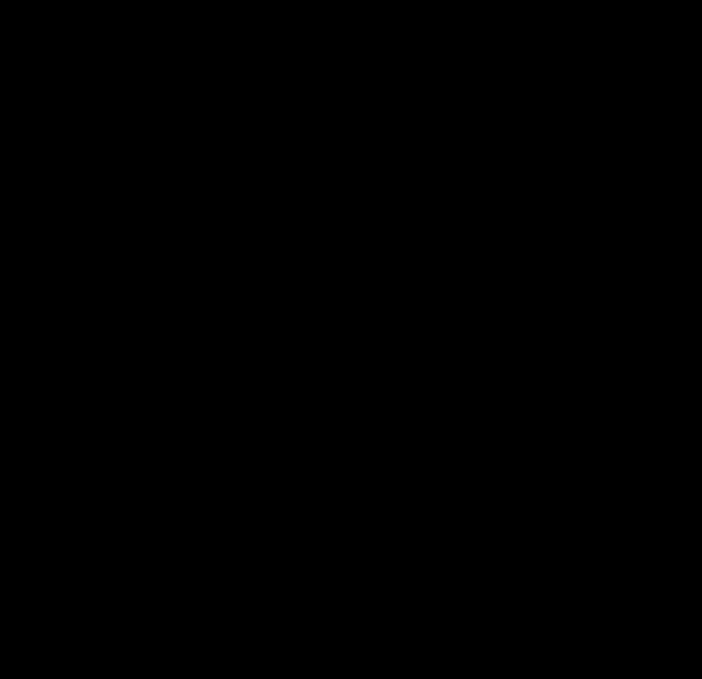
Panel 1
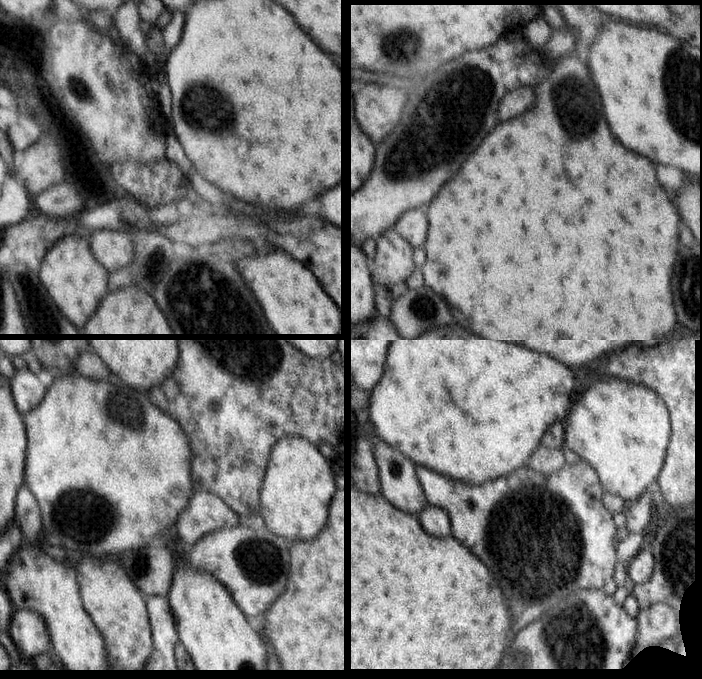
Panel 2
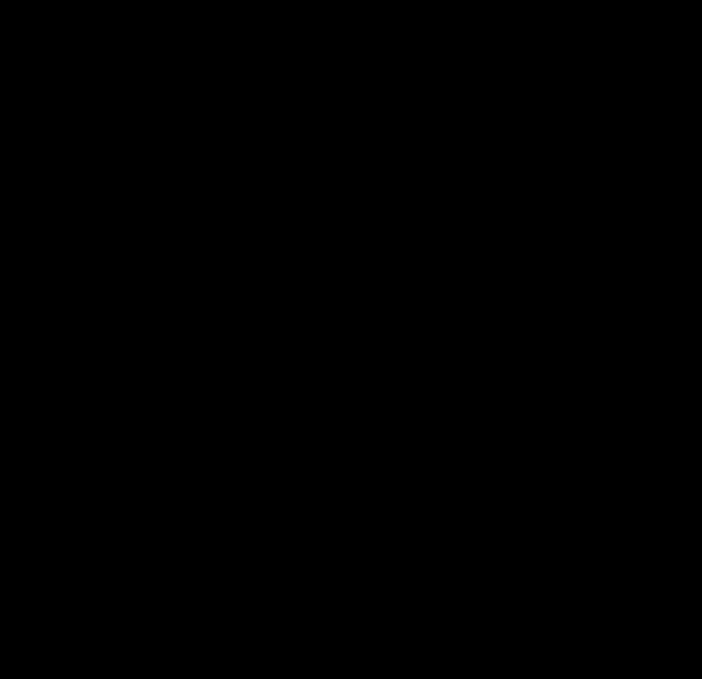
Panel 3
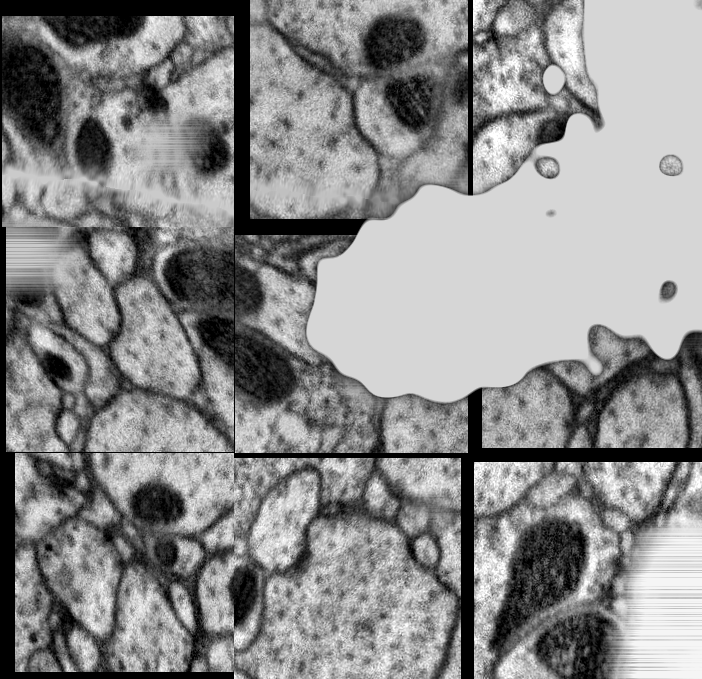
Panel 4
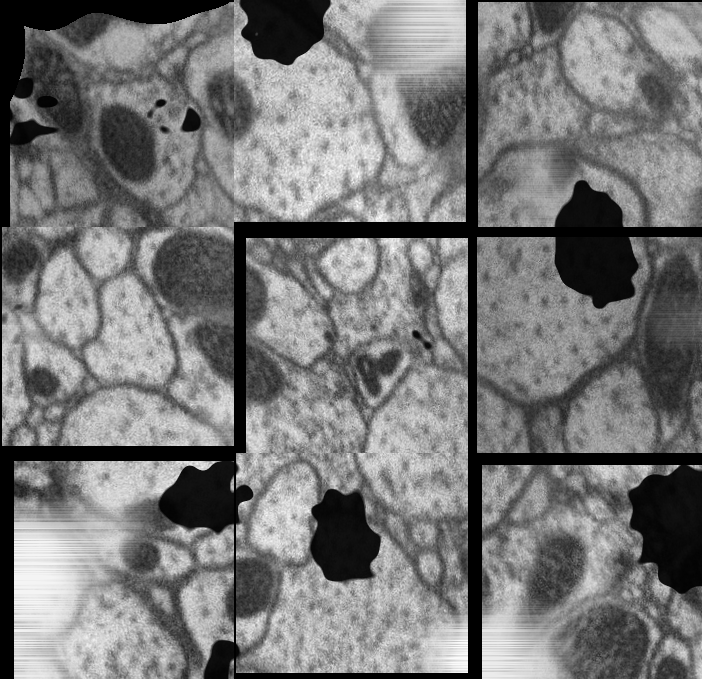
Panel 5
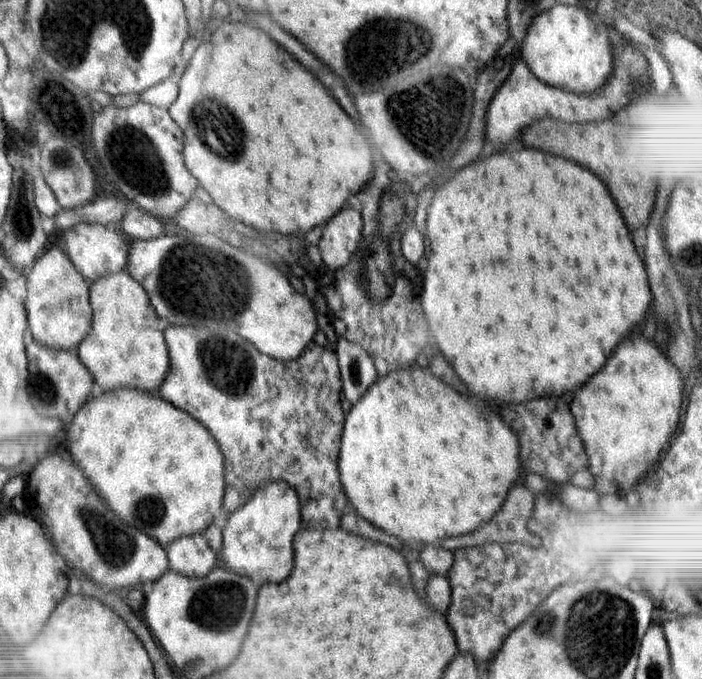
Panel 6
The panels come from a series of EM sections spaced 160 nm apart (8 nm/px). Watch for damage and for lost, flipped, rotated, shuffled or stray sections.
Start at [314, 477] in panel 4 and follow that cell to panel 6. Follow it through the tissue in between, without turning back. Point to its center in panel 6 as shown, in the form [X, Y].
[259, 538]

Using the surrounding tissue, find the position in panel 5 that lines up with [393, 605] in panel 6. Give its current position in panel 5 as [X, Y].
[388, 601]

